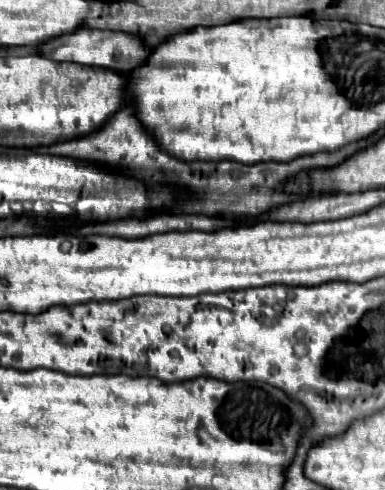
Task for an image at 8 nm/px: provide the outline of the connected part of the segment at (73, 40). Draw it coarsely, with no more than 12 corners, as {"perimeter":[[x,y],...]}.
{"perimeter":[[80,28],[40,44],[56,62],[130,72],[148,52],[132,34]]}

